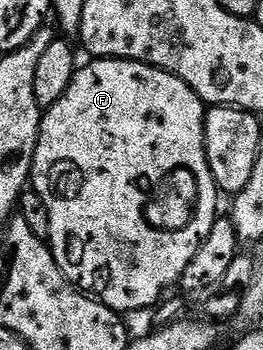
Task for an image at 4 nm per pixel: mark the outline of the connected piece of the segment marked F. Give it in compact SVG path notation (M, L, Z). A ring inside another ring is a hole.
M93 59L86 67L85 64L78 66L71 85L67 85L67 93L63 93L63 97L59 97L59 101L55 101L55 105L51 105L42 114L39 141L33 158L31 187L39 193L39 197L43 197L43 205L47 205L47 213L51 217L51 229L47 240L49 248L53 250L53 256L61 272L69 278L69 282L78 291L83 291L86 295L99 300L113 311L126 313L125 311L145 311L148 307L156 308L166 294L164 291L168 287L176 288L180 284L187 265L192 264L193 258L201 248L201 243L211 233L213 223L219 218L217 212L219 192L205 152L206 110L206 104L202 103L189 86L179 81L179 77L160 71L158 67L136 63L130 59ZM177 163L181 163L181 167L189 167L189 171L197 175L197 183L201 183L201 219L197 219L197 223L193 223L189 231L181 231L181 235L169 235L169 231L153 231L153 223L145 219L145 211L141 211L141 207L145 207L145 191L149 191L149 187L153 187L153 183L157 183L157 179L161 179L161 175L165 175L169 167L177 167Z

